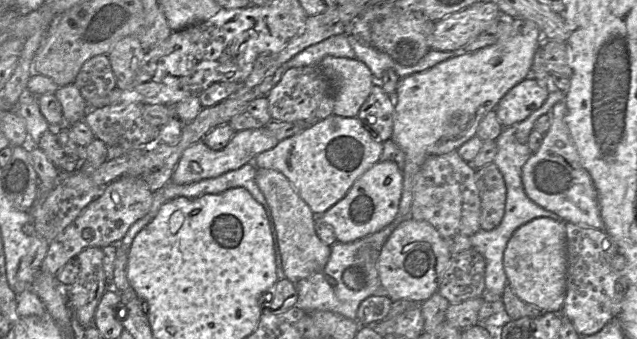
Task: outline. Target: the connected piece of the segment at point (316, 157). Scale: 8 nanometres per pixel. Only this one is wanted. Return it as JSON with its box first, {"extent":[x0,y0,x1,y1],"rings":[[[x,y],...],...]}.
{"extent":[253,115,383,215],"rings":[[[332,115],[258,154],[253,165],[282,173],[315,215],[322,215],[347,194],[354,182],[381,160],[383,143],[376,142],[357,117]]]}

